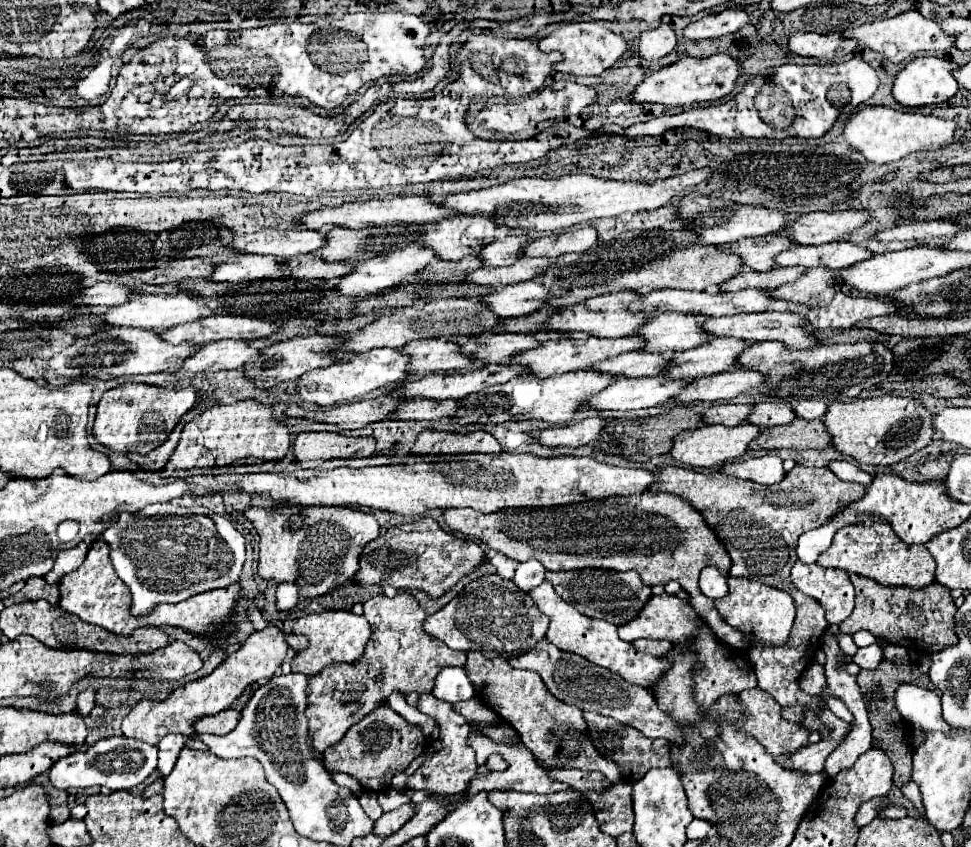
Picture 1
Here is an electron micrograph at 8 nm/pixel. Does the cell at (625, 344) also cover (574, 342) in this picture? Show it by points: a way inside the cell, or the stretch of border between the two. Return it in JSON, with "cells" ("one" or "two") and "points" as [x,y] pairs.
{"cells":"one","points":[[616,348]]}

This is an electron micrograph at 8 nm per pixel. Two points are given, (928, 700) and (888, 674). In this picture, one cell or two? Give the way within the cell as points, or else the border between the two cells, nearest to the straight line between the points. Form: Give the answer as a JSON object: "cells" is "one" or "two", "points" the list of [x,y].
{"cells":"two","points":[[913,731],[911,726],[896,711],[894,703],[896,687],[906,682],[936,692]]}

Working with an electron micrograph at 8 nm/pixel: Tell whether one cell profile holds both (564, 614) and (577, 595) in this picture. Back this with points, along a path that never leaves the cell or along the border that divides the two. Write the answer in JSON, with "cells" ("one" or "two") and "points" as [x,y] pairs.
{"cells":"two","points":[[545,580],[553,585],[556,593],[564,601],[572,604],[573,608],[580,611],[582,615],[592,619],[608,621],[608,623],[618,628]]}

